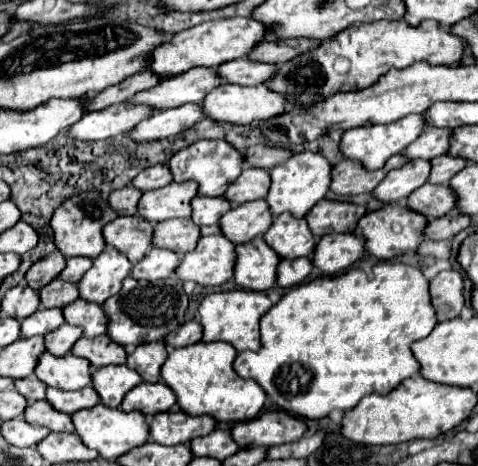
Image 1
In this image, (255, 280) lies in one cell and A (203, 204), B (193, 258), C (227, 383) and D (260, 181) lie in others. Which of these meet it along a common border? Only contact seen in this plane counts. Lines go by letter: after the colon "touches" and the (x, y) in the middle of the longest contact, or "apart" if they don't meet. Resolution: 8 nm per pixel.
A: apart
B: touches (234, 262)
C: apart
D: apart

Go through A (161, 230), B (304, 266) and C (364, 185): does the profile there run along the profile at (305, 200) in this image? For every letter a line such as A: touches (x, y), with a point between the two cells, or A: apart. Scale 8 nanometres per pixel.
A: apart
B: apart
C: touches (330, 178)

